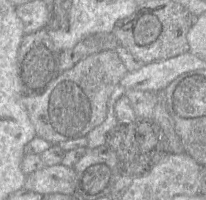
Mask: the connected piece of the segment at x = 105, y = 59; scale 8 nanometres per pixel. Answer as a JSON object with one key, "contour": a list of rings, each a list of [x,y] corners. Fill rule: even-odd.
{"contour":[[[102,51],[85,57],[72,68],[61,72],[42,93],[23,94],[21,103],[28,112],[36,135],[51,145],[86,137],[105,120],[108,100],[126,73],[127,69],[115,51]]]}

